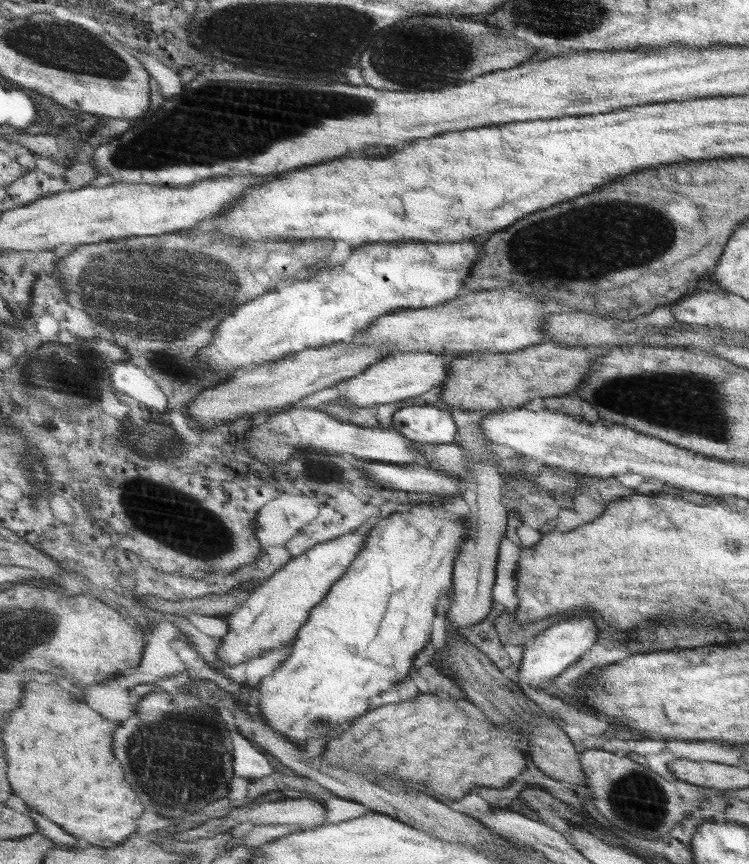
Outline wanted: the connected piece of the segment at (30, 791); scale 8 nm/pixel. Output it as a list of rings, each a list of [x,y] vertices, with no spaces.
[[[30,682],[26,686],[22,706],[14,714],[10,714],[6,726],[7,736],[4,741],[10,761],[8,779],[14,787],[13,793],[20,796],[32,810],[37,810],[47,818],[50,816],[51,820],[56,820],[66,830],[82,836],[79,838],[81,843],[108,848],[119,846],[122,840],[128,839],[128,834],[134,834],[140,828],[140,820],[146,812],[146,806],[138,792],[132,788],[130,782],[126,784],[126,776],[122,776],[122,762],[116,758],[114,752],[114,734],[120,726],[122,722],[102,716],[88,702],[76,700],[72,692],[60,690],[60,684]]]

